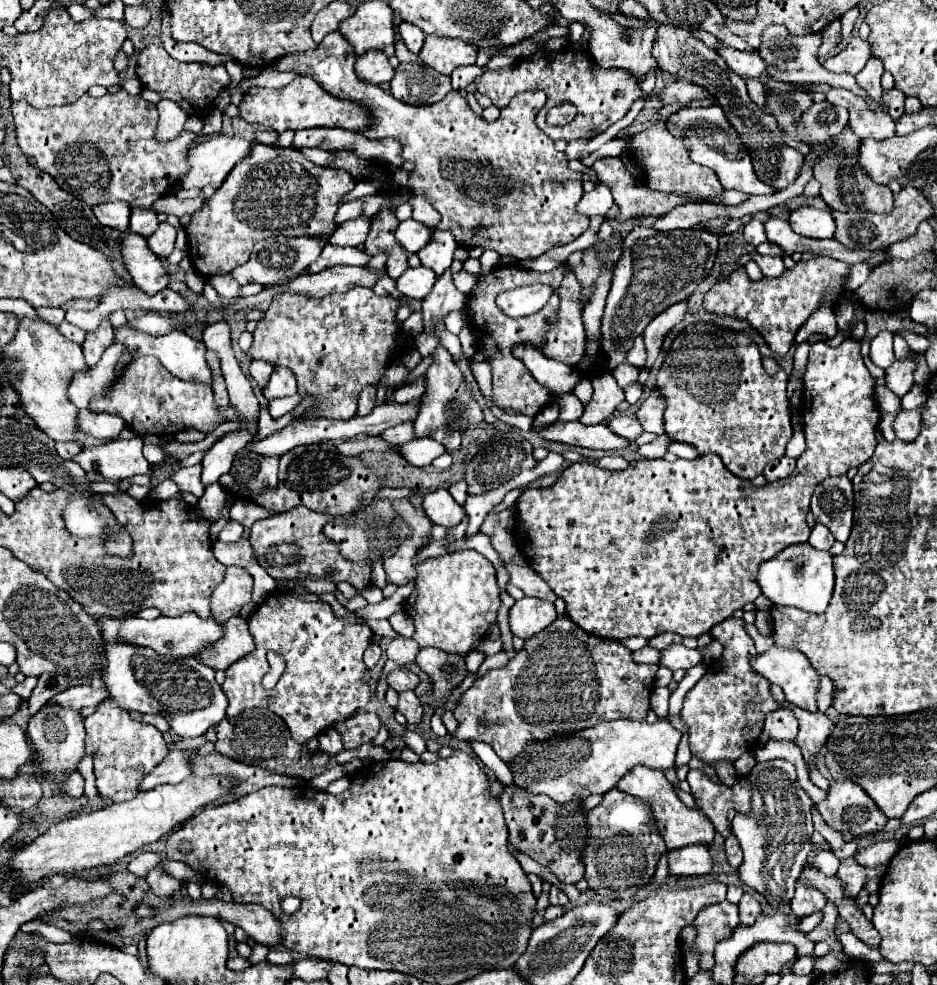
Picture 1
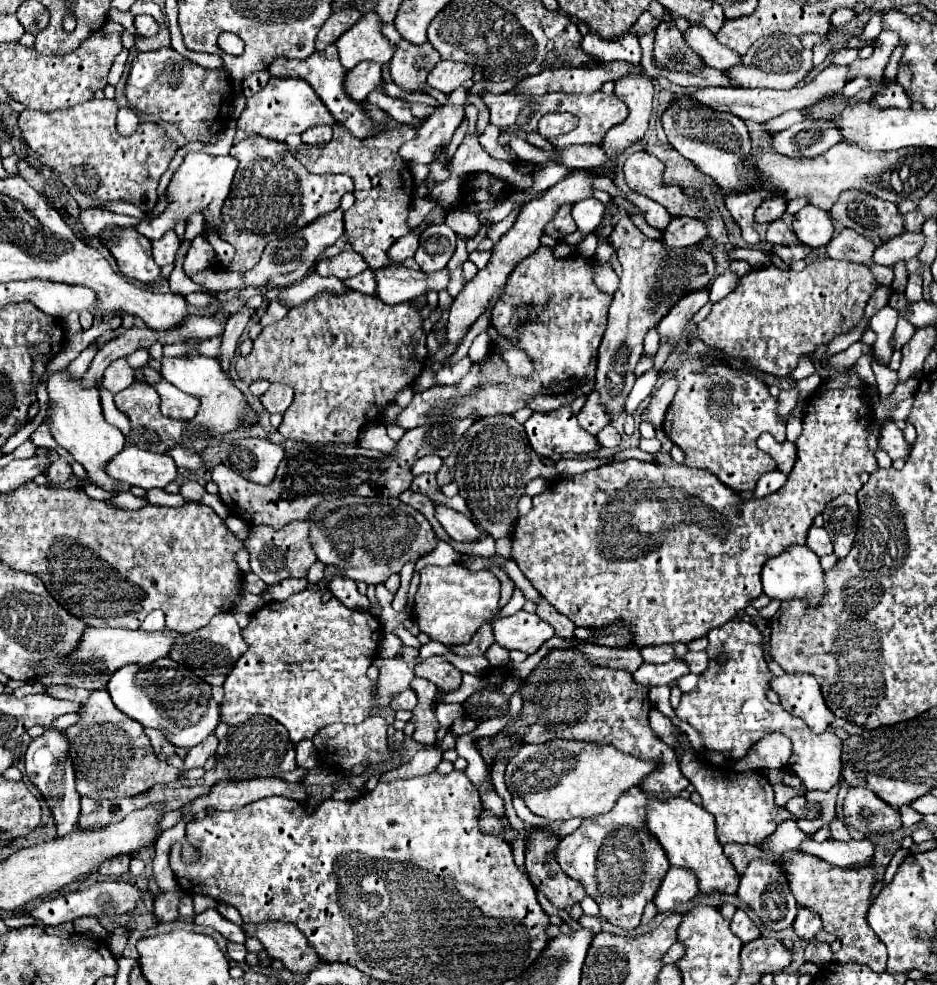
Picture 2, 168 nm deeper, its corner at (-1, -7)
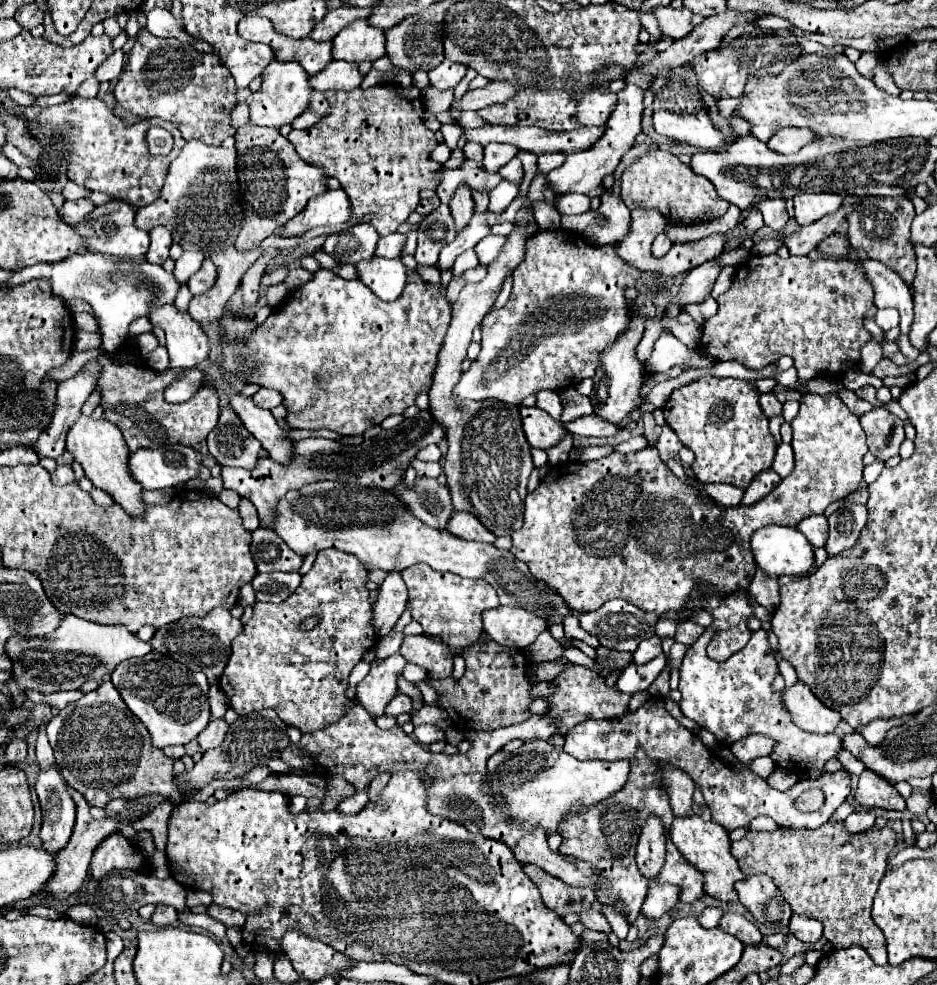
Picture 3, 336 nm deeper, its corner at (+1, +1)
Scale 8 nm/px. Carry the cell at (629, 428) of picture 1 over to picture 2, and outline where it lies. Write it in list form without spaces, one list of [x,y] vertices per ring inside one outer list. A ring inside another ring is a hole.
[[[607,424],[595,438],[597,438],[597,442],[599,442],[601,446],[605,446],[605,448],[615,448],[615,446],[619,446],[619,442],[621,442],[621,434],[617,434],[617,430],[615,430],[611,424]]]

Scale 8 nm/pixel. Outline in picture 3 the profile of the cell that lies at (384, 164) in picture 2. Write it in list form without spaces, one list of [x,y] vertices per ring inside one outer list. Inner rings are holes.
[[[377,84],[377,86],[367,88],[367,90],[355,88],[355,90],[351,90],[351,92],[343,92],[343,90],[341,90],[341,92],[325,92],[325,96],[327,96],[329,108],[331,108],[331,112],[327,114],[327,118],[323,118],[319,124],[315,124],[315,128],[293,130],[293,132],[289,134],[289,142],[295,146],[297,154],[299,154],[305,162],[315,164],[315,166],[323,166],[325,172],[327,172],[327,176],[333,176],[333,178],[337,178],[337,180],[341,182],[341,186],[343,186],[343,190],[347,192],[349,202],[351,202],[351,220],[349,220],[349,226],[363,224],[363,222],[365,222],[363,218],[365,218],[367,214],[371,214],[373,218],[369,220],[369,224],[377,230],[379,236],[387,236],[387,234],[395,232],[395,230],[399,228],[399,224],[407,222],[409,214],[417,208],[421,188],[437,188],[437,184],[439,184],[441,164],[437,164],[437,162],[433,162],[433,160],[429,158],[429,152],[437,146],[437,138],[435,138],[435,134],[433,134],[431,130],[427,130],[427,128],[423,126],[423,102],[421,102],[423,96],[421,96],[421,90],[415,88],[415,86],[411,86],[411,88],[401,88],[401,86],[379,86],[379,84]]]

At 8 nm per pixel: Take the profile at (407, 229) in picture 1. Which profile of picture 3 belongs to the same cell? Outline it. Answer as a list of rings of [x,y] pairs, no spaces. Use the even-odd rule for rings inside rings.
[[[393,232],[391,236],[379,238],[375,256],[399,258],[399,256],[401,256],[401,250],[403,250],[403,246],[405,246],[405,240],[407,240],[407,234],[399,234],[399,232]]]

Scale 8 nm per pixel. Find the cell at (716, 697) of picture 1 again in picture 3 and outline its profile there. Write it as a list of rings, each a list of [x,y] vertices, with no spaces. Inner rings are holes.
[[[705,628],[703,636],[689,646],[685,660],[679,668],[681,682],[681,712],[695,720],[701,728],[715,734],[717,742],[723,746],[731,746],[749,734],[765,734],[771,736],[777,744],[771,754],[779,768],[787,770],[825,770],[825,762],[835,758],[841,752],[841,738],[837,734],[813,734],[805,732],[793,724],[789,712],[783,708],[779,700],[779,692],[771,690],[771,682],[777,676],[777,660],[771,654],[765,630],[757,630],[751,634],[749,644],[735,652],[727,662],[715,662],[707,656],[705,648],[715,636],[715,630]]]

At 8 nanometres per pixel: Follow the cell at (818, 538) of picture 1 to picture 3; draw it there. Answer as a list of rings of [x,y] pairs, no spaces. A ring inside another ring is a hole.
[[[811,516],[811,518],[805,518],[801,520],[801,524],[797,526],[799,532],[805,534],[805,538],[809,540],[809,544],[813,548],[819,548],[819,546],[825,546],[827,542],[827,518],[825,516]]]

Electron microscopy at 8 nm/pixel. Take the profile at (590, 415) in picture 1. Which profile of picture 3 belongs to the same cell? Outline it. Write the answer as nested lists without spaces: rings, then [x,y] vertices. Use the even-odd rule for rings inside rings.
[[[567,388],[565,396],[567,396],[567,406],[563,408],[563,422],[573,422],[581,416],[595,414],[595,410],[591,406],[591,400],[587,396],[577,394],[573,388]]]

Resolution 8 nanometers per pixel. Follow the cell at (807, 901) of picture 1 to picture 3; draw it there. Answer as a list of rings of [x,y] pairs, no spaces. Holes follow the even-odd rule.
[[[793,914],[789,922],[789,932],[795,934],[801,942],[817,942],[823,936],[823,924],[809,916]]]

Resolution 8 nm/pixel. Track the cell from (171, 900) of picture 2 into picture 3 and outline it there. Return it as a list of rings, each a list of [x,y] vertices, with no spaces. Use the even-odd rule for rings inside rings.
[[[159,904],[157,908],[155,908],[155,912],[153,912],[153,916],[151,916],[151,922],[155,924],[155,926],[169,926],[169,924],[173,924],[177,920],[177,910],[175,908],[171,908],[171,906],[167,906],[167,904]]]

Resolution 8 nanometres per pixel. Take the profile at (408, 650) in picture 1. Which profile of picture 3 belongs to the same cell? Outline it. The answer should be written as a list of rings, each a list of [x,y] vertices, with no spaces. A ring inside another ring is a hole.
[[[393,654],[385,660],[379,660],[377,666],[365,676],[357,686],[357,700],[371,716],[381,716],[389,700],[397,694],[397,678],[405,670],[407,660],[401,654]]]

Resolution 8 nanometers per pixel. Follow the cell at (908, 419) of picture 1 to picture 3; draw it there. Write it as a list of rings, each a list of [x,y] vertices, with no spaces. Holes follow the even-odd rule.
[[[875,408],[859,420],[867,434],[867,446],[879,460],[889,460],[899,454],[899,446],[905,440],[901,418],[891,414],[887,408]]]

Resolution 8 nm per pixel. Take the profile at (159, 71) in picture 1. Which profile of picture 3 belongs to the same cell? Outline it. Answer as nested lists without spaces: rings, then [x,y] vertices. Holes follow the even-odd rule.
[[[145,28],[141,30],[133,50],[129,52],[129,62],[125,72],[121,74],[113,94],[117,102],[127,110],[141,118],[163,118],[181,130],[185,140],[201,140],[207,146],[219,146],[227,136],[233,136],[235,130],[231,128],[231,110],[235,108],[235,82],[231,80],[231,72],[227,72],[225,64],[219,60],[217,54],[211,52],[197,52],[191,44],[183,44],[175,38],[157,38],[151,36]]]

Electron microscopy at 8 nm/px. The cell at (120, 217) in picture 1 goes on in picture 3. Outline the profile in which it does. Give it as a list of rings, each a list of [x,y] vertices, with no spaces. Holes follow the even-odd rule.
[[[77,200],[77,202],[65,202],[63,210],[61,210],[61,218],[71,224],[77,226],[83,220],[89,218],[89,214],[95,210],[95,204],[91,200]]]

